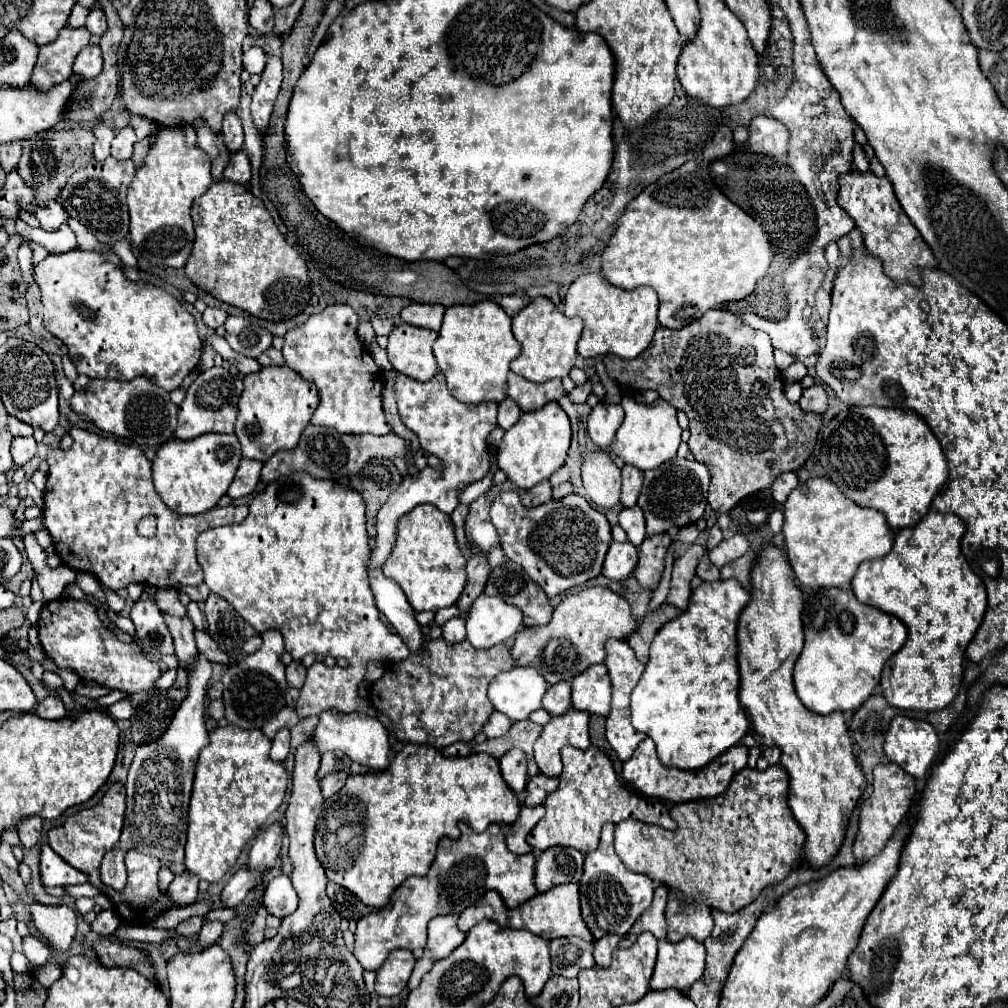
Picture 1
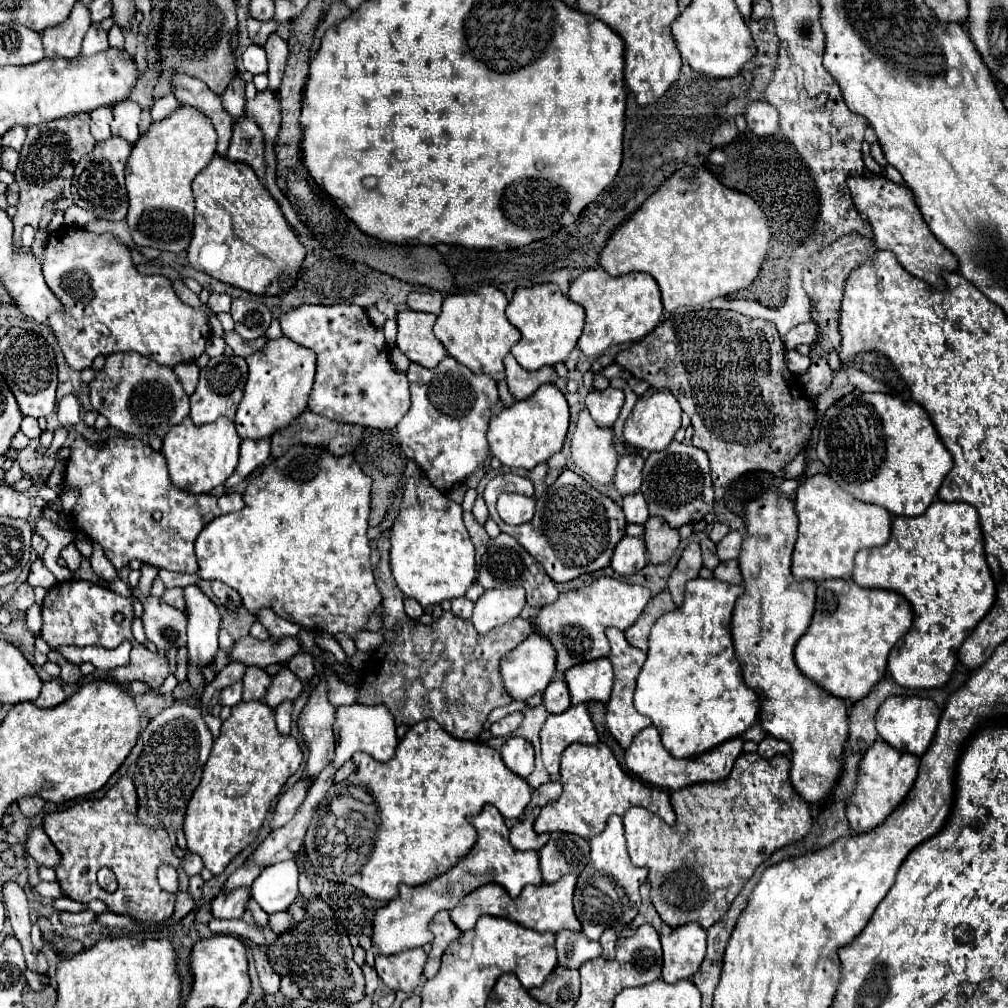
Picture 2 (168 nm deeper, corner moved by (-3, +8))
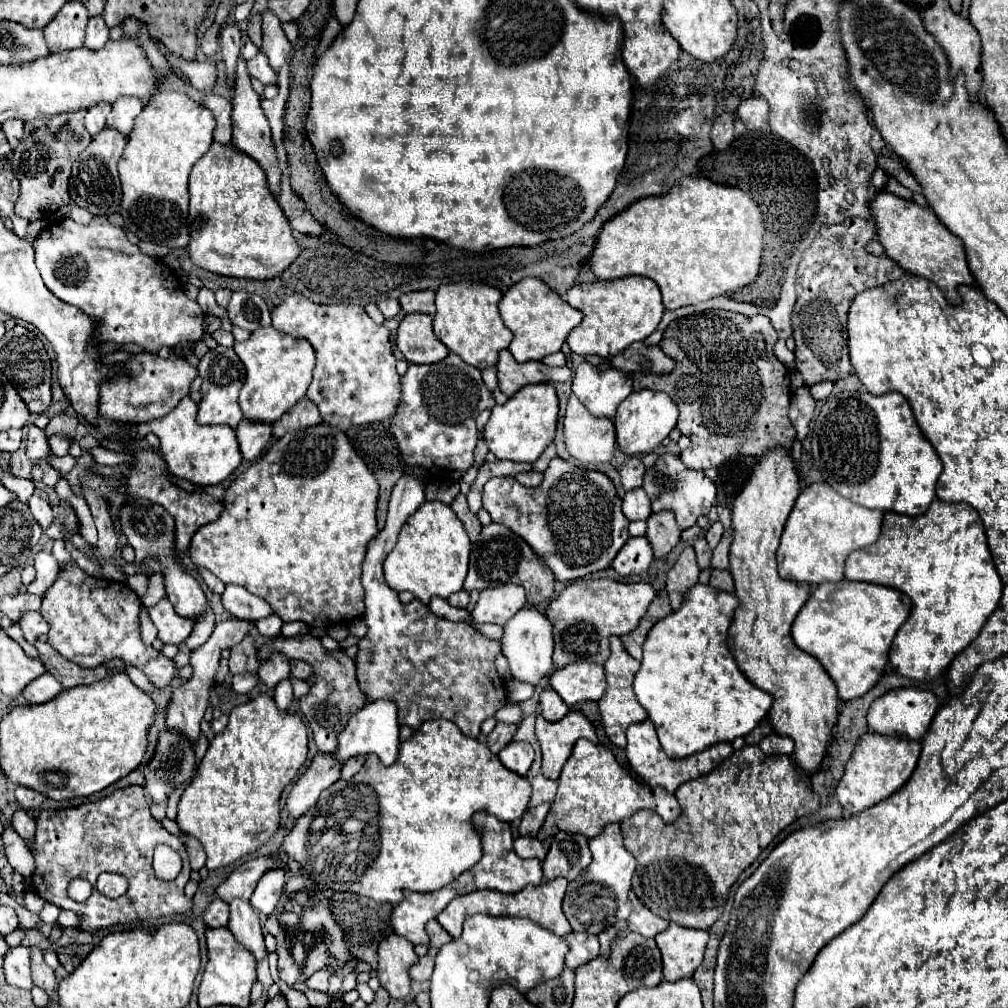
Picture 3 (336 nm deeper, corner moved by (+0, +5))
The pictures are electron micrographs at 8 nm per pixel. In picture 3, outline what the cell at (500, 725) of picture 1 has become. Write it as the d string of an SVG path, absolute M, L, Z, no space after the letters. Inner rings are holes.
M496 723L494 731L488 735L490 751L498 753L502 747L506 747L514 739L516 729L518 729L518 725L512 725L512 723Z

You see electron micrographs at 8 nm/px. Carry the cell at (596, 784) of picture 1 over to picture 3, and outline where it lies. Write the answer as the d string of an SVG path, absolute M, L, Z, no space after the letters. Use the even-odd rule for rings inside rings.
M580 739L574 745L572 755L564 763L564 769L558 779L556 799L552 801L546 821L538 831L538 839L542 841L542 839L554 835L556 831L580 833L580 835L592 839L604 829L606 823L614 823L614 821L620 823L640 809L656 811L666 823L674 823L676 817L680 815L680 805L674 795L666 793L660 787L656 787L656 791L654 791L646 783L634 779L626 769L622 769L618 765L618 761L614 759L614 755L606 747L594 745L586 739Z

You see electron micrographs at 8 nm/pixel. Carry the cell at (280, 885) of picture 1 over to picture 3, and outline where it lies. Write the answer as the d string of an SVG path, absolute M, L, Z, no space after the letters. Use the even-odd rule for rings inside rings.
M282 867L266 871L254 889L250 905L260 913L270 915L278 905L284 885L286 885L286 871Z

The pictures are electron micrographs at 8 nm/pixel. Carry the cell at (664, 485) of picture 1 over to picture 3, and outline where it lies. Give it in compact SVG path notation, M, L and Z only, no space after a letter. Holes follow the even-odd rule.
M664 453L658 457L658 461L652 467L646 467L644 475L644 485L642 489L648 493L652 501L652 511L672 511L676 515L676 523L680 529L688 529L696 525L696 519L700 515L708 515L716 501L716 487L714 483L704 475L704 471L694 471L686 469L682 465L682 459L672 453Z

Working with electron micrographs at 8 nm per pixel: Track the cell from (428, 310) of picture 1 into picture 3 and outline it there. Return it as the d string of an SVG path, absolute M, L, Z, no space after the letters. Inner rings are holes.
M426 289L426 291L404 293L400 297L400 307L402 307L404 313L428 313L428 315L434 315L436 313L434 291Z

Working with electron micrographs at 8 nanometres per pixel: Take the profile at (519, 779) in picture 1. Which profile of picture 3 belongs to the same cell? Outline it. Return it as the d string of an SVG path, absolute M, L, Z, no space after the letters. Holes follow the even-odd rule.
M512 741L510 745L506 745L500 753L498 753L500 761L514 773L518 775L526 775L532 761L534 761L534 749L530 743L524 741Z

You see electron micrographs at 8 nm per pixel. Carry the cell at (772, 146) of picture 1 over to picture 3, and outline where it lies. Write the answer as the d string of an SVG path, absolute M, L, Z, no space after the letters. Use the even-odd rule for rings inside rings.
M750 97L742 101L738 107L738 117L750 131L762 129L766 125L768 113L770 113L770 107L766 105L766 101L762 101L762 97Z

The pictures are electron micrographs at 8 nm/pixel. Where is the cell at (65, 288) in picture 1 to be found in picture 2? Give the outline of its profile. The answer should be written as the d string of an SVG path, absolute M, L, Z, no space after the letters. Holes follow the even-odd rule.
M69 224L51 232L43 252L43 276L63 304L63 312L53 314L49 322L59 346L63 348L67 364L75 370L89 368L99 354L109 356L113 352L139 352L163 366L175 366L179 362L195 362L205 350L209 338L207 314L181 302L169 278L137 272L137 266L131 260L131 248L121 244L109 232L91 234L83 228L73 230Z

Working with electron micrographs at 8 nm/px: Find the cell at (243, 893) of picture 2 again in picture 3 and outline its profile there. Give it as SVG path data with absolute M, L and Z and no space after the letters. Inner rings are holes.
M258 857L258 859L250 859L242 865L238 865L230 877L216 889L216 897L222 899L224 903L230 903L234 899L244 899L248 901L256 883L260 881L260 877L274 867L280 867L280 861L272 861L270 857Z

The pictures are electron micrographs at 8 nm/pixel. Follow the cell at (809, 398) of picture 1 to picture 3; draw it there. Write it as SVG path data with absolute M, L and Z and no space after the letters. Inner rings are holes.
M848 219L842 225L826 225L802 255L796 277L798 301L792 315L792 329L796 341L796 369L802 373L806 387L828 377L830 369L820 359L822 353L848 355L846 315L852 297L864 289L896 281L906 273L890 257L876 257L866 251L866 245L874 239L874 229L874 221L870 219Z

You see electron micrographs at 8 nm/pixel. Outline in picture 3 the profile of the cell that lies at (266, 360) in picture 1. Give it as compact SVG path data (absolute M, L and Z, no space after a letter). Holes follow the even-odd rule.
M224 329L214 331L214 333L212 333L212 339L214 339L214 341L218 341L220 345L224 345L224 347L234 347L234 343L236 343L234 335L232 335L230 331L224 331Z

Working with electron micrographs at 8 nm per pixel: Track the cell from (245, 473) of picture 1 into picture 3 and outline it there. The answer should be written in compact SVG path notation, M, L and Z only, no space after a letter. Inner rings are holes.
M242 421L236 427L236 437L238 437L240 451L242 451L242 459L248 463L254 463L258 457L262 457L266 445L270 443L272 427L266 423Z

